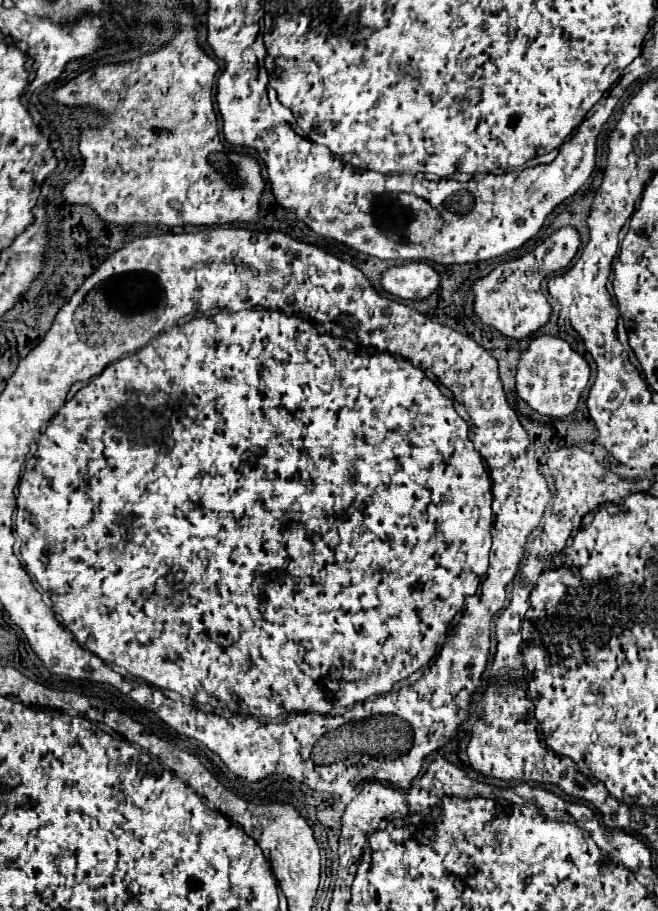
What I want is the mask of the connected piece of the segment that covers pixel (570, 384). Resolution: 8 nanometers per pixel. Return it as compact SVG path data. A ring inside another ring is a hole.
M538 335L530 341L516 365L516 393L534 411L548 417L566 417L576 409L576 403L590 379L588 361L576 353L564 339L554 335Z

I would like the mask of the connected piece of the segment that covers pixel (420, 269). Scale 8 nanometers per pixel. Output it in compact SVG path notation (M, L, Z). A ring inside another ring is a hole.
M406 263L390 267L382 275L382 287L398 299L428 299L440 287L440 275L428 263Z

